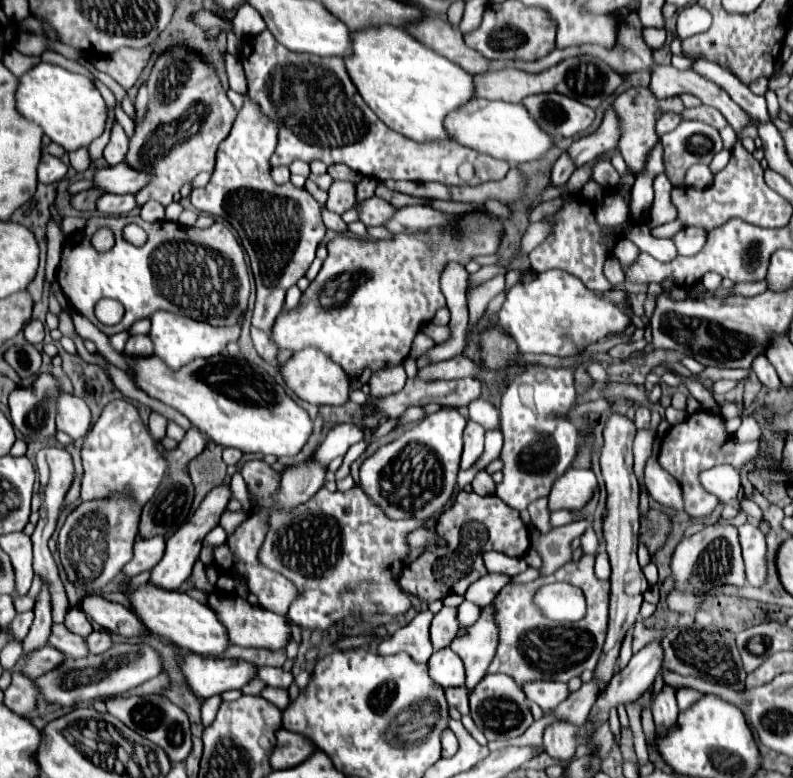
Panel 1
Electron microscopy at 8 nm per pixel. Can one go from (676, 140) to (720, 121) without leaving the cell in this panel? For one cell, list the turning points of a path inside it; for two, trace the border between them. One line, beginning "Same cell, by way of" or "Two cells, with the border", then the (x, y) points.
Two cells, with the border (683, 121), (702, 121), (704, 122), (704, 124), (709, 124), (711, 127), (717, 128), (719, 130)

